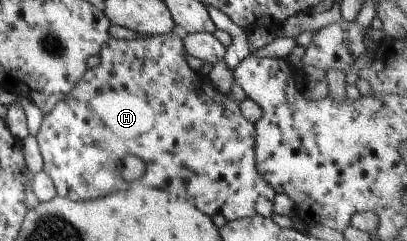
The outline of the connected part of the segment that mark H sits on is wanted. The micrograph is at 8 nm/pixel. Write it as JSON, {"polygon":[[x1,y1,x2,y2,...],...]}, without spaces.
{"polygon":[[172,29,162,35,140,36,135,39,115,39,109,37,96,54,99,57,98,64,91,68,86,68,84,73,76,80,70,91,54,107,42,115,40,126,35,135,37,146,43,161,43,171,52,180,55,194,58,197,66,198,75,202,91,200,102,197,110,193,111,189,122,189,122,179,117,170,117,163,124,155,134,155,144,161,146,171,141,177,141,181,146,185,165,189,171,196,182,197,184,193,192,197,192,205,200,211,204,211,207,216,222,215,224,221,237,220,252,216,262,216,270,218,272,215,272,198,275,191,266,183,255,168,254,136,255,129,253,123,242,117,238,102,232,97,221,94,216,89,208,77,202,73,190,69,184,60,187,55,182,43,182,35,177,29]]}

